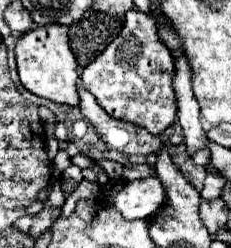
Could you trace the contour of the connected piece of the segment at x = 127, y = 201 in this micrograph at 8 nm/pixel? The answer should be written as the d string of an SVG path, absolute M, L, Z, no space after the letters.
M157 176L127 182L115 196L115 208L127 220L149 218L165 202L165 188Z

